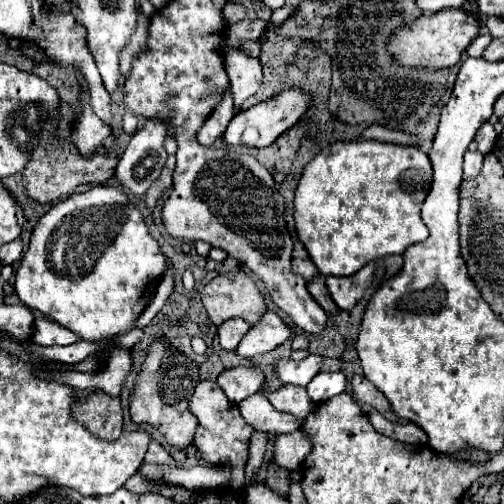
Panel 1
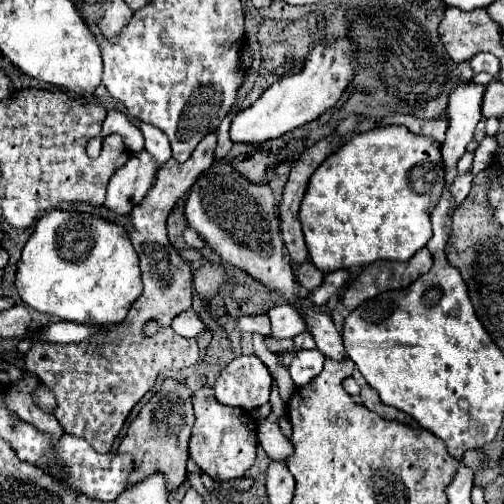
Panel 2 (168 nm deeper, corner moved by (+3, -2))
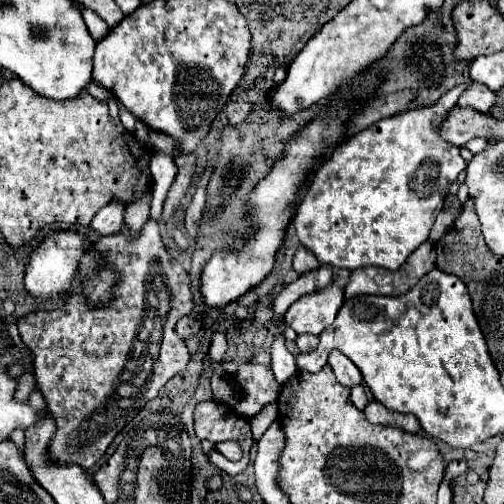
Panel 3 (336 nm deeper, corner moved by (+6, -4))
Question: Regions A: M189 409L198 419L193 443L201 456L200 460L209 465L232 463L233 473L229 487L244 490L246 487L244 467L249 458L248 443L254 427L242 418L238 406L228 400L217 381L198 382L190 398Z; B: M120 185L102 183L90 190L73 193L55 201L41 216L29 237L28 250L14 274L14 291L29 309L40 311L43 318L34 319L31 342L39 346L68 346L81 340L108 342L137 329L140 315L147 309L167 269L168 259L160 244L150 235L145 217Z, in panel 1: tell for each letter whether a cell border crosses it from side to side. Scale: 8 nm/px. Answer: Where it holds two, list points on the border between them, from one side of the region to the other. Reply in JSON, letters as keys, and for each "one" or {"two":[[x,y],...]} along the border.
{"A":"one","B":{"two":[[44,317],[66,327],[80,338]]}}

